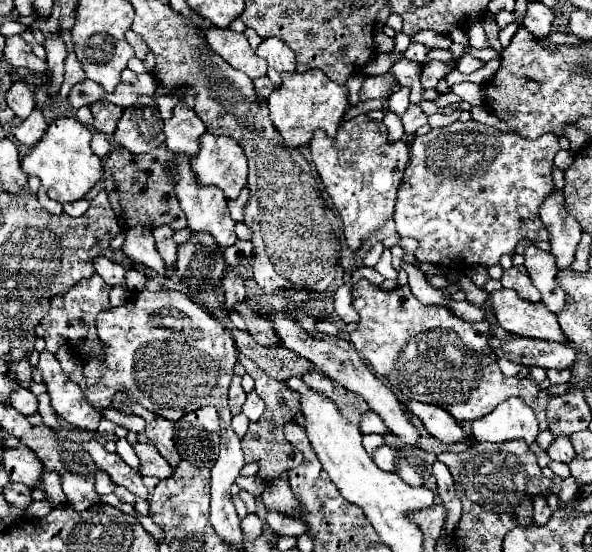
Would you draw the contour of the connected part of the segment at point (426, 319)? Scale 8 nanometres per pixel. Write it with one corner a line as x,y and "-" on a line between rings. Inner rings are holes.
366,278
352,284
352,306
360,314
358,330
350,336
352,346
378,378
410,400
436,404
448,410
456,422
486,416
500,400
508,400
510,396
522,398
528,406
536,402
540,386
532,378
506,378
496,358
484,354
490,336
486,320
460,320
446,306
424,306
418,302
408,285
386,292

